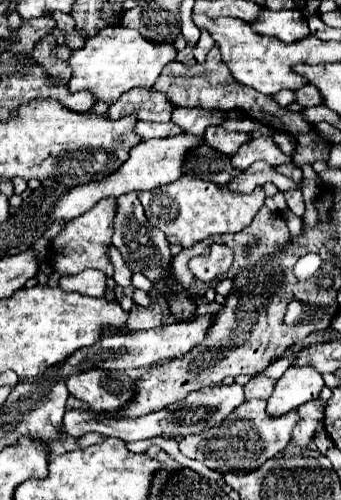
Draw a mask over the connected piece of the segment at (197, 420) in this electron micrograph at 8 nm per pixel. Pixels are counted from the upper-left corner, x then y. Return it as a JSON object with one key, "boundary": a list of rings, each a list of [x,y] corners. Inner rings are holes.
{"boundary":[[[238,383],[216,385],[216,387],[204,387],[196,393],[190,393],[184,401],[180,401],[176,405],[168,405],[168,409],[148,413],[148,415],[136,417],[136,419],[128,419],[128,417],[110,419],[110,417],[102,417],[102,415],[92,415],[88,411],[66,411],[64,431],[66,431],[66,435],[72,435],[72,437],[82,437],[88,431],[96,431],[96,433],[104,433],[108,437],[118,437],[126,443],[152,439],[158,435],[190,435],[190,433],[202,433],[204,429],[214,427],[224,417],[228,417],[228,413],[232,413],[232,409],[236,409],[240,403],[244,403],[242,385],[238,385]]]}

